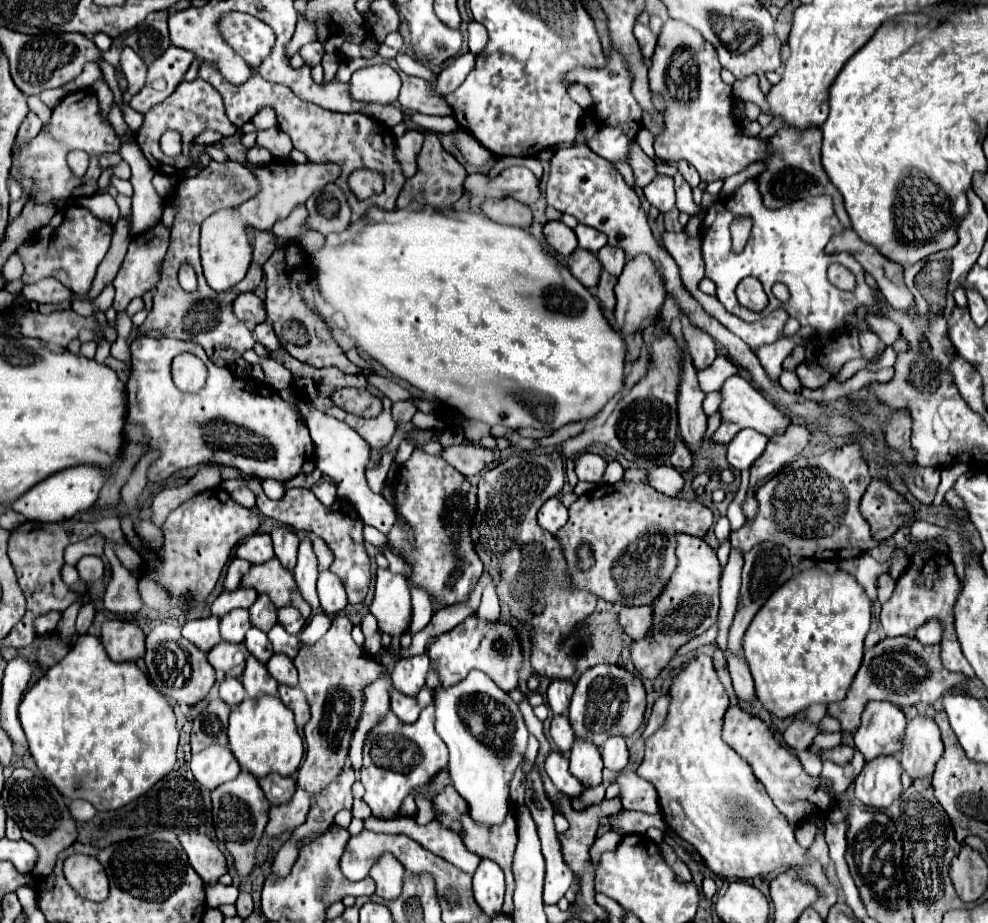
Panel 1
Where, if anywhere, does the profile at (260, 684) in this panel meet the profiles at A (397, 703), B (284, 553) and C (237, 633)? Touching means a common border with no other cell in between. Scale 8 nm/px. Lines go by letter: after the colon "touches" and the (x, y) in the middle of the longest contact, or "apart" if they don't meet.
A: apart
B: apart
C: apart

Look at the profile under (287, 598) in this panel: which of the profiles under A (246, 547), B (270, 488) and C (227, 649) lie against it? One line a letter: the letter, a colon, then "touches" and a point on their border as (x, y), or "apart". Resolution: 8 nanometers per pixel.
A: touches (263, 561)
B: apart
C: apart

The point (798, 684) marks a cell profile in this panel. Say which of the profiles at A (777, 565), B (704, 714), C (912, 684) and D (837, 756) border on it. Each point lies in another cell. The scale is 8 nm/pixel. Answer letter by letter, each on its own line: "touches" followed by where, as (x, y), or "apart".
A: touches (758, 612)
B: apart
C: touches (852, 680)
D: apart

